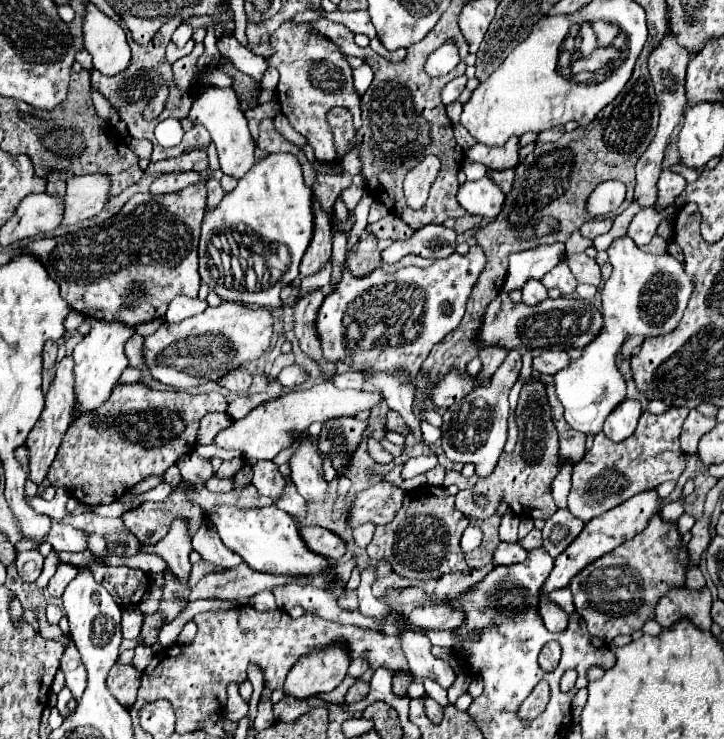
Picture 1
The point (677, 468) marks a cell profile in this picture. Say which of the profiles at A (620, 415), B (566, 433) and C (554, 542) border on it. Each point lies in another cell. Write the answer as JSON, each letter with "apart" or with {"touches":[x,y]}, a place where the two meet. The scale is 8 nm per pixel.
{"A":{"touches":[626,437]},"B":{"touches":[579,461]},"C":{"touches":[575,516]}}

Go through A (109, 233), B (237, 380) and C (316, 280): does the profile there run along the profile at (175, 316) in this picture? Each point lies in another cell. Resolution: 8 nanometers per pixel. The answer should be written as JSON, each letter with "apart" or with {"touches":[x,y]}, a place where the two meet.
{"A":{"touches":[176,297]},"B":"apart","C":"apart"}

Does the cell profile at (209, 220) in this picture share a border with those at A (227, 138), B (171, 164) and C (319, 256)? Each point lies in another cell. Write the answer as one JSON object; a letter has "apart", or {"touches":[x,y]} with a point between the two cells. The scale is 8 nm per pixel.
{"A":{"touches":[248,171]},"B":"apart","C":{"touches":[311,236]}}

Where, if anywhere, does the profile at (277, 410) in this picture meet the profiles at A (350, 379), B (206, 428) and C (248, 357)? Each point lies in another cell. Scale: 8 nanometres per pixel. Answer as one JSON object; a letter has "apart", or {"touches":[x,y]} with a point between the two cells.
{"A":{"touches":[344,388]},"B":{"touches":[222,429]},"C":"apart"}

